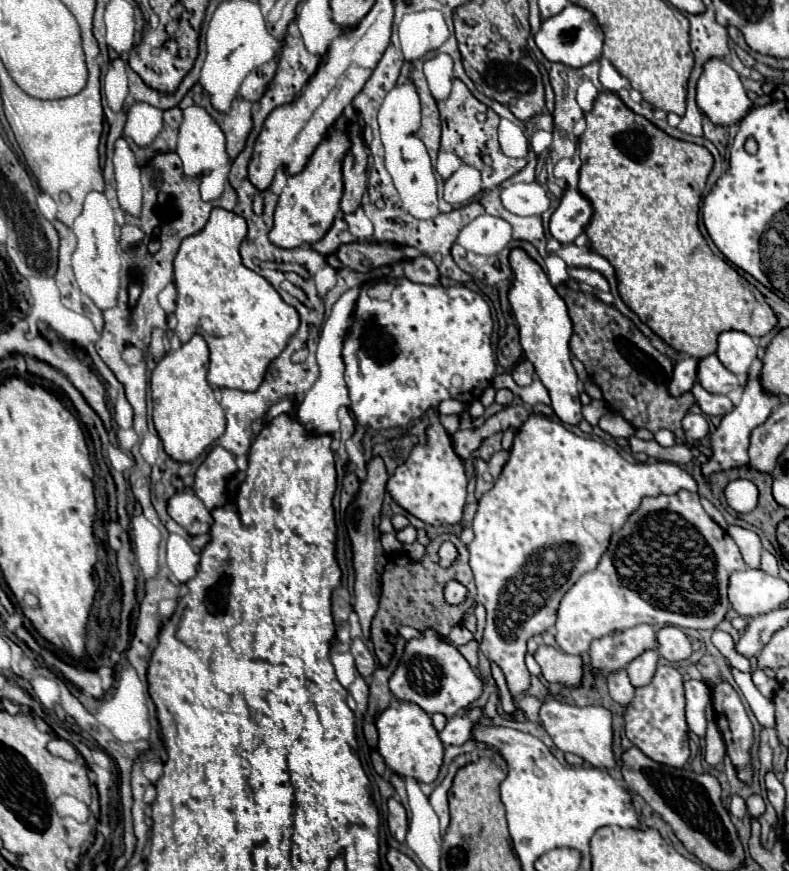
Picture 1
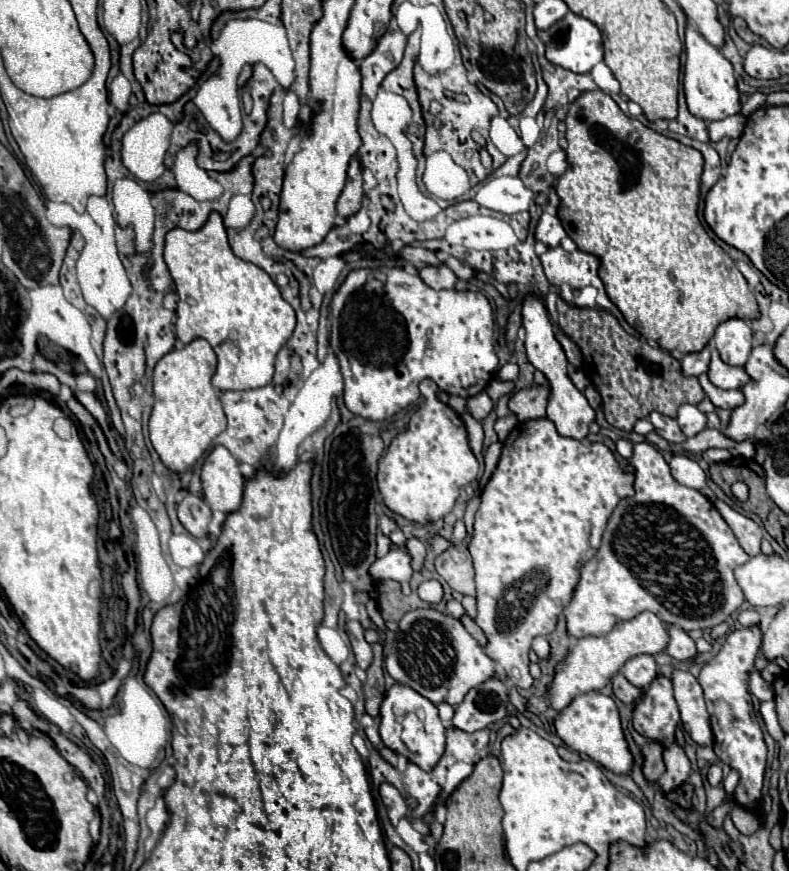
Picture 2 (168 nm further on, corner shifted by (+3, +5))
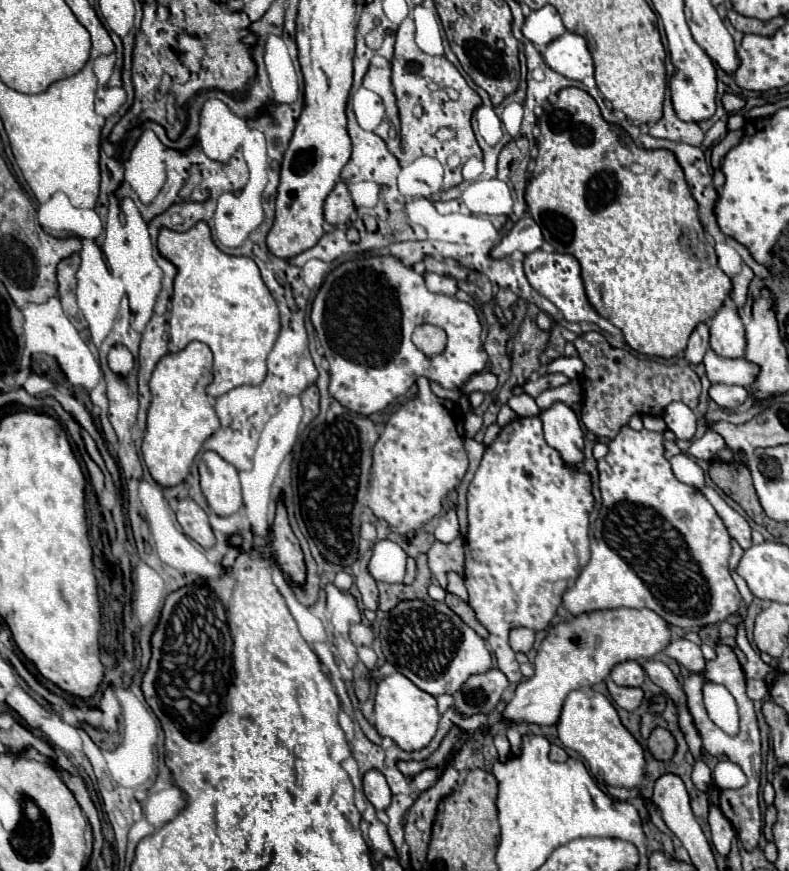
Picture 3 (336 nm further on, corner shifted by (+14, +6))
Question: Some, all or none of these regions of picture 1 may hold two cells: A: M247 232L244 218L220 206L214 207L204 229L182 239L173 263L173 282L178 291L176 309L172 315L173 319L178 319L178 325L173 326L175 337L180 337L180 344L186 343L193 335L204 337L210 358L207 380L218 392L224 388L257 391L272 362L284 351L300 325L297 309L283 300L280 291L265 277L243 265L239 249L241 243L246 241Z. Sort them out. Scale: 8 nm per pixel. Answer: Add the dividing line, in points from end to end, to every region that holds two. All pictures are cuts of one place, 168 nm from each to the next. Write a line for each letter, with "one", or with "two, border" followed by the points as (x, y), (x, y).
A: one

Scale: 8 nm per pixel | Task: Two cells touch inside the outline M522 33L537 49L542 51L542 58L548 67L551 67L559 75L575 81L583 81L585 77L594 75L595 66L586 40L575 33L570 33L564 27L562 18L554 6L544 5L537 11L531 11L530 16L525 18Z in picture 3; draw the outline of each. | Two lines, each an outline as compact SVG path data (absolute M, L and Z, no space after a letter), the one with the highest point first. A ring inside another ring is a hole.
M544 5L537 11L531 11L522 26L524 37L541 51L554 39L561 37L566 30L558 10L552 5Z
M568 30L561 37L549 43L541 54L548 67L551 67L553 71L556 71L559 75L564 75L568 79L583 81L585 77L594 75L595 66L586 40L579 35L575 35L575 33L570 33Z

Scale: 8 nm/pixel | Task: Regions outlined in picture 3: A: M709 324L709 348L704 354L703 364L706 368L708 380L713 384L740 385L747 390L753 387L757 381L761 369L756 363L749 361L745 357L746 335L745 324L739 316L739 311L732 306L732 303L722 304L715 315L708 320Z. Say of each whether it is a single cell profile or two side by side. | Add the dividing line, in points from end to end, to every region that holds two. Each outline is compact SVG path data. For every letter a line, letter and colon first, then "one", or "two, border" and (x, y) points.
A: two, border (709, 348), (721, 356), (744, 356)

